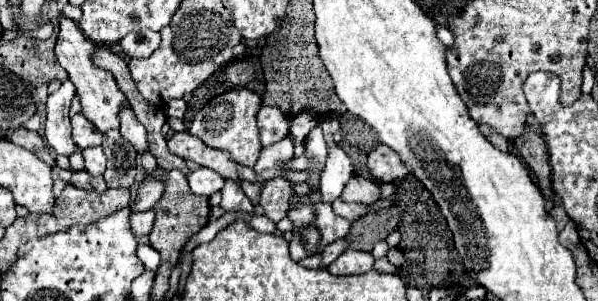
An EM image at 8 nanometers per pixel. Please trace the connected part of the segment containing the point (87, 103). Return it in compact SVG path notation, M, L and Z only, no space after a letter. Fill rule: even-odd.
M67 17L59 19L59 39L57 39L57 45L55 45L57 61L69 73L69 79L73 81L73 85L77 89L77 95L81 97L81 107L83 107L81 113L101 133L105 133L105 131L111 131L111 129L119 129L117 113L119 113L119 107L121 107L121 101L123 101L123 93L115 85L115 79L111 77L111 73L93 65L91 57L93 57L95 49L97 47L93 45L93 41L87 41L87 37L83 37L83 33L77 27L75 21L71 21Z

